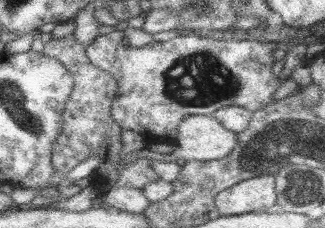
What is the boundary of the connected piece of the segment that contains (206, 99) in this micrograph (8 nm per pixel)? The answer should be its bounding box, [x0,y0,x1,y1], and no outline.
[86,30,287,138]

